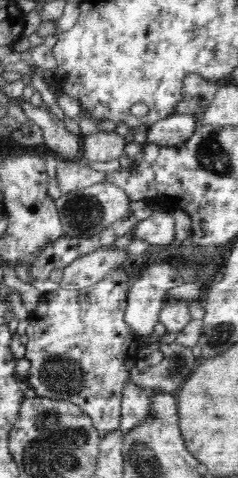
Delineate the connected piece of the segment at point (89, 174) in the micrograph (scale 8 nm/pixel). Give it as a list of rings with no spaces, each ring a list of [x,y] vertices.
[[[58,160],[57,163],[56,179],[62,194],[105,182],[106,175],[103,171],[93,171],[88,165],[80,165],[76,160]]]

